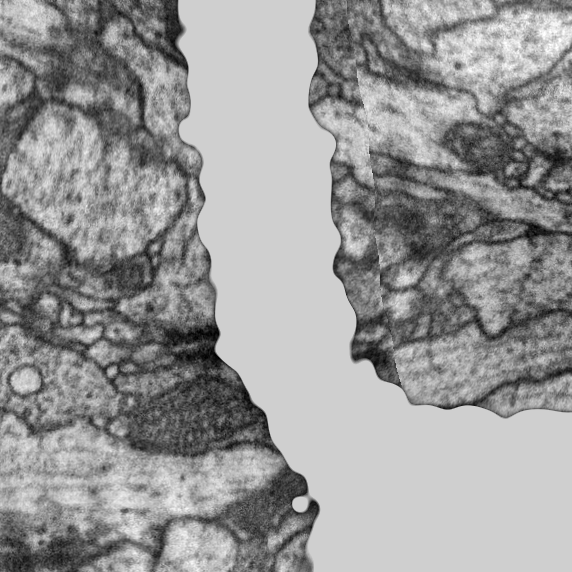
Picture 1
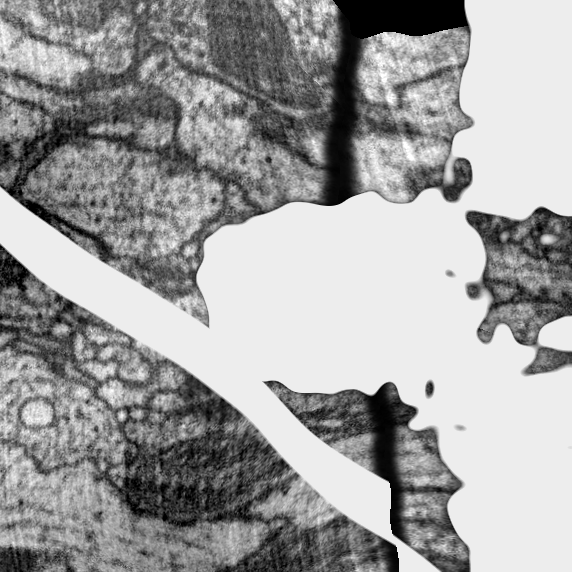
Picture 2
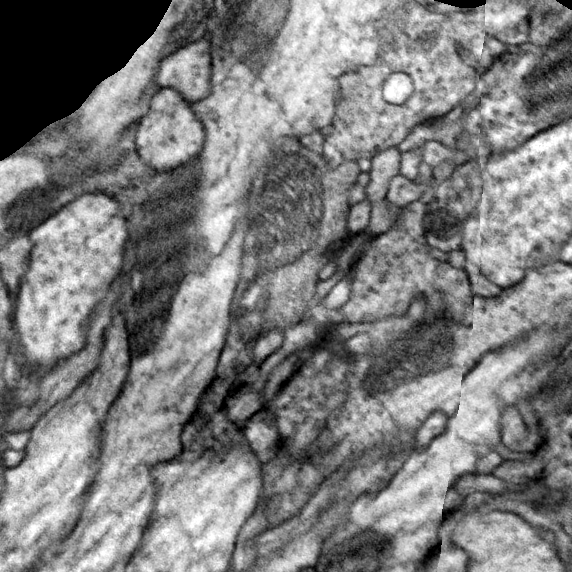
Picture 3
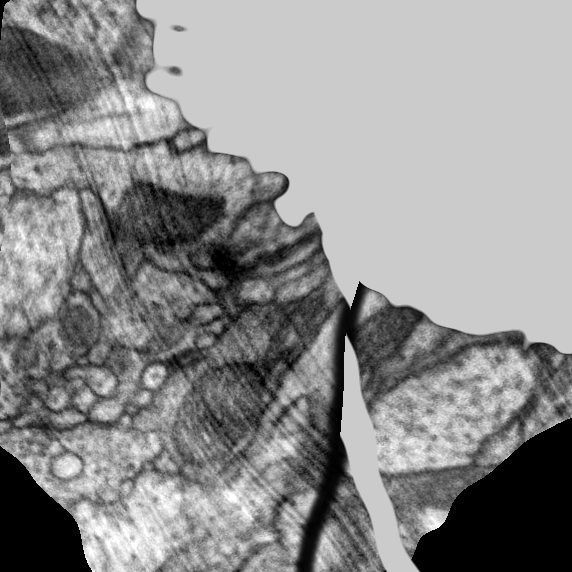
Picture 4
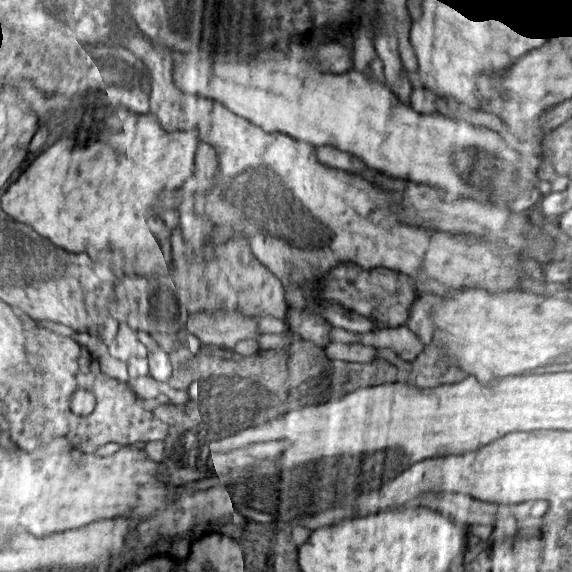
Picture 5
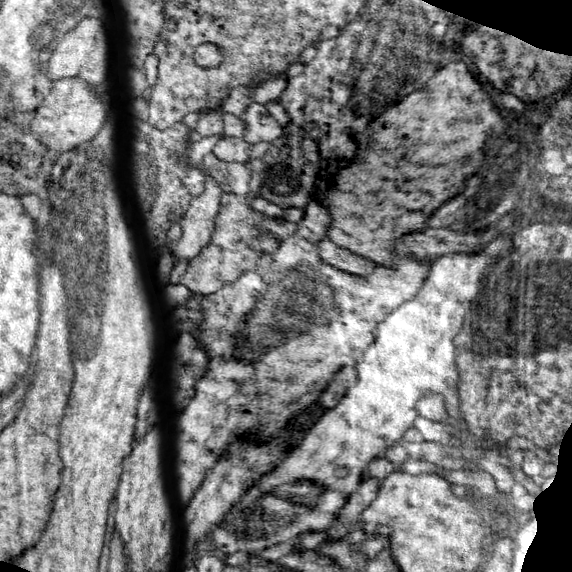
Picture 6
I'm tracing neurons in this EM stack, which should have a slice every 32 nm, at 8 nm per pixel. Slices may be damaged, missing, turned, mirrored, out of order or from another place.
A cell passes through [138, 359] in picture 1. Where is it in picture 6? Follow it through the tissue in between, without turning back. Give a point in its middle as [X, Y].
[193, 180]

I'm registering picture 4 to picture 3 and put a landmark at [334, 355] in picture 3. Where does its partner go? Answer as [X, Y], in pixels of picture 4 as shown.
[230, 259]

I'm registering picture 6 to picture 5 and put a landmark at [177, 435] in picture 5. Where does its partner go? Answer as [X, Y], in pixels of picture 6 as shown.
[148, 136]

